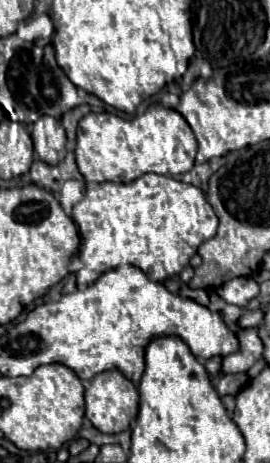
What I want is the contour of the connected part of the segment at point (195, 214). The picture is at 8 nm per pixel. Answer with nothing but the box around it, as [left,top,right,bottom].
[73,173,219,287]

